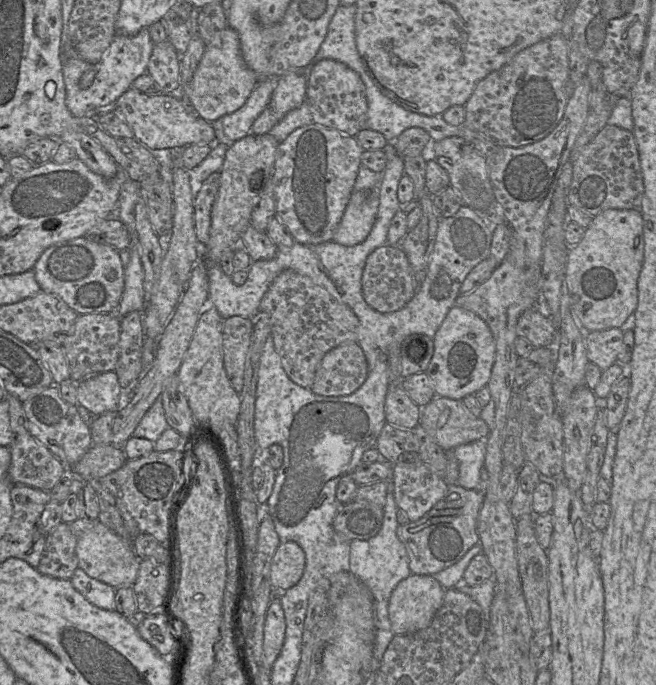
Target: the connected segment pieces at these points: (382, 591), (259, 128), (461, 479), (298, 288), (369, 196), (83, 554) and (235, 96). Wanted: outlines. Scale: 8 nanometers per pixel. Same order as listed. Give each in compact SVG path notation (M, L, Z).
M392 481L387 482L388 493L383 507L384 518L380 531L367 540L351 540L349 551L350 572L366 586L374 601L375 640L373 654L377 663L381 662L384 652L394 637L388 613L391 593L400 581L411 574L406 548L396 533L398 506L394 499L393 484Z
M294 71L276 79L276 86L267 107L256 118L251 133L262 135L269 131L291 110L306 101L307 71Z
M485 440L457 446L451 452L459 465L457 484L465 489L478 489L485 461Z
M292 269L283 270L274 278L259 310L270 316L271 336L287 376L304 388L311 388L316 370L328 351L358 339L359 321L354 312L310 277Z
M378 190L352 191L332 241L354 246L369 235L378 211Z
M98 520L94 528L84 536L78 538L76 545L78 567L88 576L106 583L115 589L132 587L139 571L140 559L136 555L132 542L123 540Z
M227 26L210 45L205 47L193 78L182 87L182 95L200 118L212 123L241 108L259 80L258 75L242 58L237 32Z

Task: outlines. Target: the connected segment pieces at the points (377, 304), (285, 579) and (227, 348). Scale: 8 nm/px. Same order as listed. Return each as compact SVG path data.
M386 243L371 252L362 273L362 294L367 304L380 313L389 313L403 308L415 295L416 283L413 270L400 245Z
M294 541L281 542L271 563L271 585L282 590L291 588L301 579L305 564L305 553L299 544Z
M231 316L224 319L222 326L223 361L227 377L234 390L241 394L244 372L250 347L254 319Z

